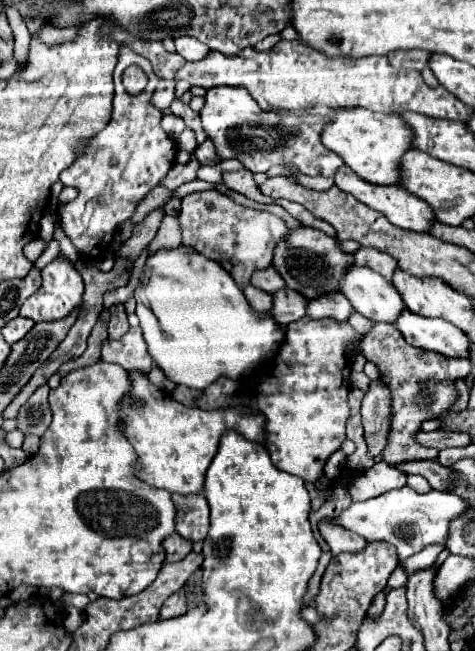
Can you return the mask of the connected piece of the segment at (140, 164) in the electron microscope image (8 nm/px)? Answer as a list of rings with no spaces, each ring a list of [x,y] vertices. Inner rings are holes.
[[[123,46],[115,68],[113,116],[109,124],[95,138],[91,138],[75,164],[61,172],[63,186],[77,188],[79,196],[59,206],[59,224],[83,258],[97,260],[101,254],[105,254],[117,226],[133,216],[135,206],[165,178],[169,168],[175,164],[177,144],[159,126],[163,114],[149,102],[157,82],[159,78],[155,76],[151,64],[143,56]],[[133,64],[139,66],[149,78],[145,90],[135,96],[129,94],[121,82],[125,68]]]

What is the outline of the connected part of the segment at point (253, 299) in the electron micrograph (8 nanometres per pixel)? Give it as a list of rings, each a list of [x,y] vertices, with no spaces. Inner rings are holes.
[[[247,286],[245,288],[245,298],[247,298],[247,302],[251,304],[253,310],[263,312],[263,314],[271,314],[271,302],[273,302],[271,294],[267,294],[263,290],[257,290],[255,286]]]

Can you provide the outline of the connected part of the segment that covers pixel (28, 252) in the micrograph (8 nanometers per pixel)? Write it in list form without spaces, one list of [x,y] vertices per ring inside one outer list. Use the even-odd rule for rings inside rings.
[[[37,238],[35,242],[29,242],[29,244],[25,246],[25,258],[27,258],[29,262],[35,262],[35,260],[41,256],[43,248],[45,248],[45,244],[43,244],[41,238]]]

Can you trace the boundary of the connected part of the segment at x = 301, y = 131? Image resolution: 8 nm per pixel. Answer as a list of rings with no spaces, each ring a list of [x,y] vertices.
[[[215,86],[207,90],[205,106],[201,110],[203,130],[213,140],[217,154],[227,158],[237,158],[249,172],[267,172],[275,164],[293,164],[305,176],[333,176],[343,160],[323,146],[321,132],[329,116],[271,116],[259,108],[245,88]]]

